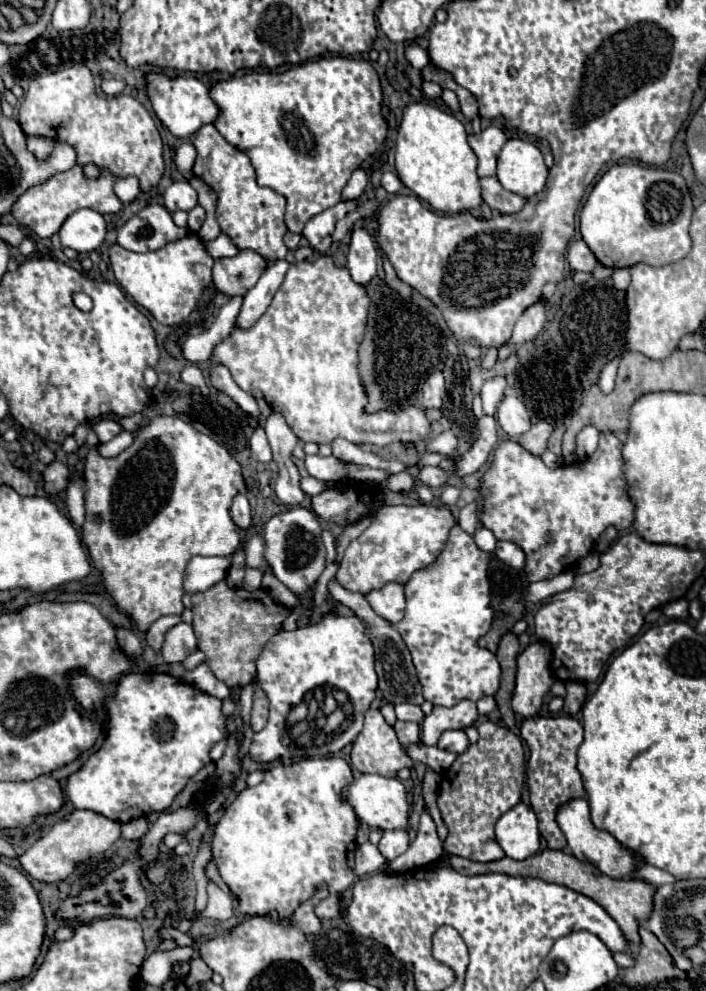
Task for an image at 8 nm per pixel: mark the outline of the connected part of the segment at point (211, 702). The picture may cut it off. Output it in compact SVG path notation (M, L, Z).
M77 673L71 677L71 691L81 707L107 713L109 731L103 747L91 755L77 773L69 777L65 787L67 799L73 801L77 809L101 813L117 823L127 823L153 811L165 811L175 795L187 785L187 781L211 761L211 747L225 737L221 701L167 673L127 673L119 679L113 697L107 697L103 685L93 677Z

